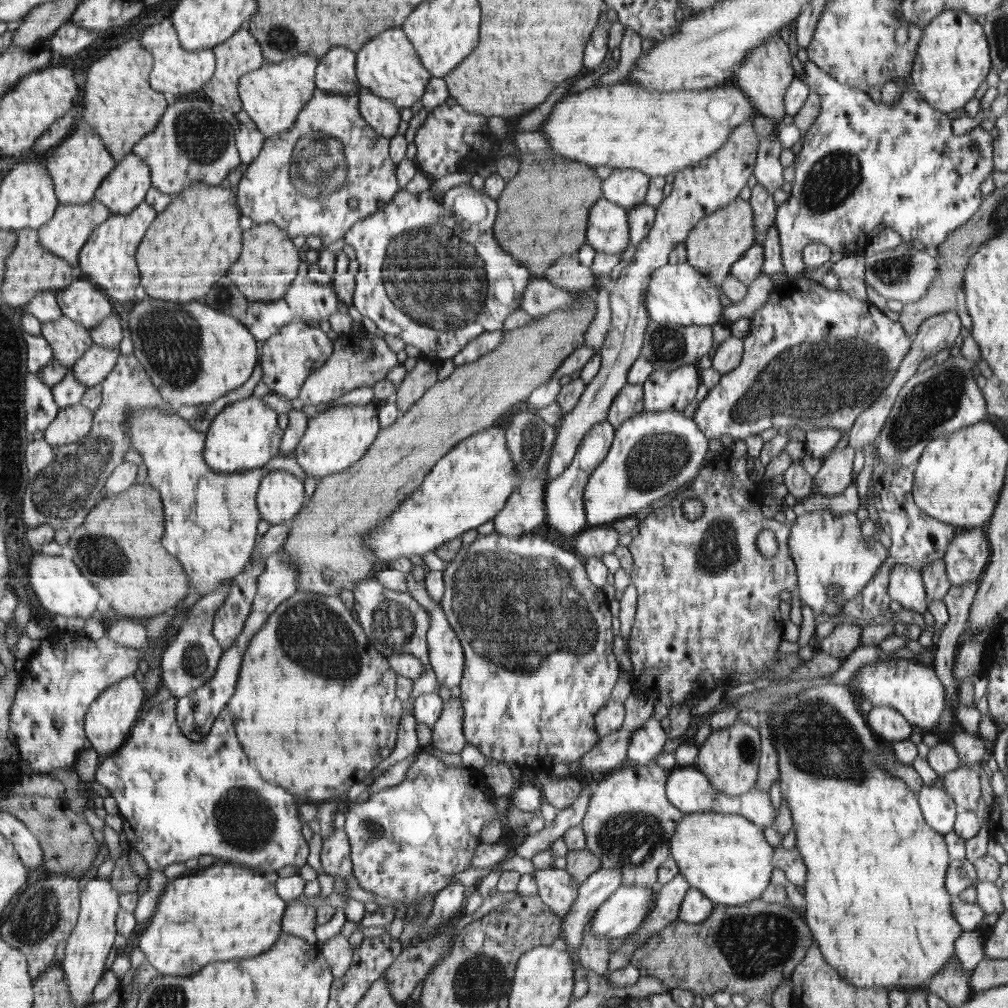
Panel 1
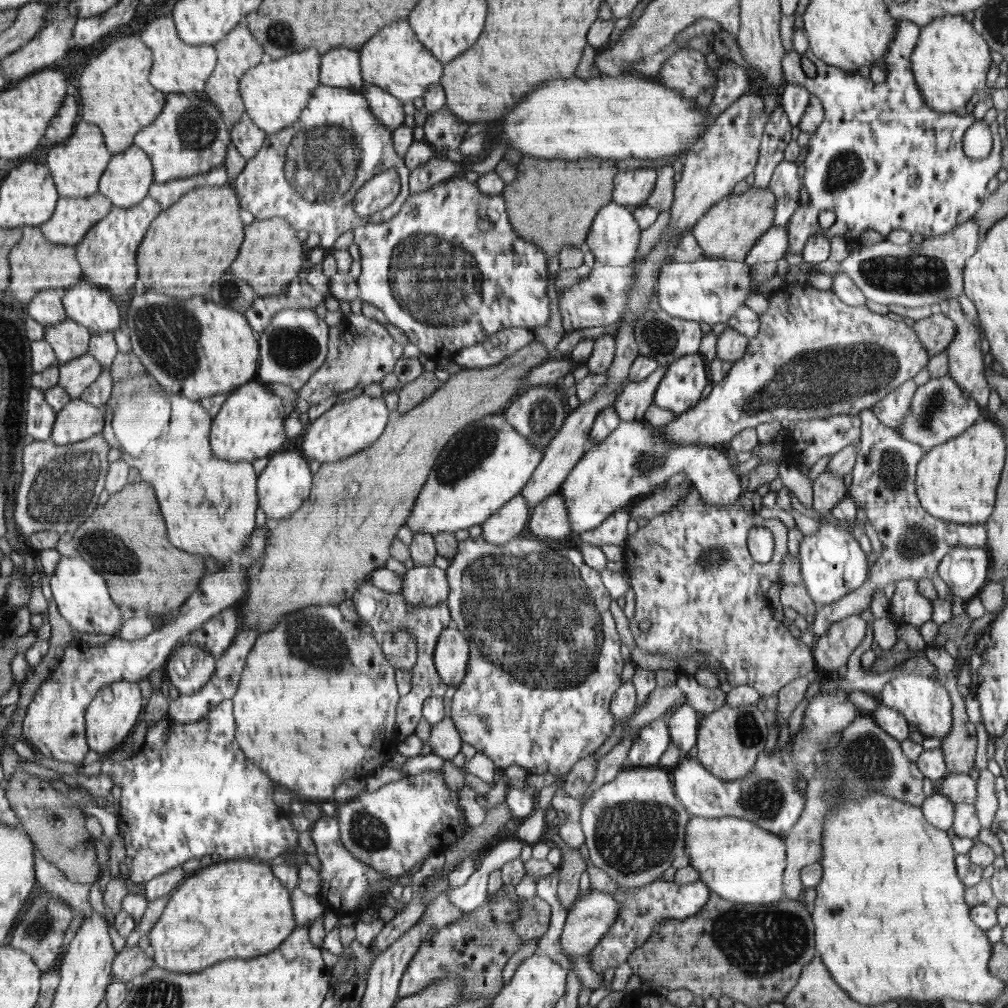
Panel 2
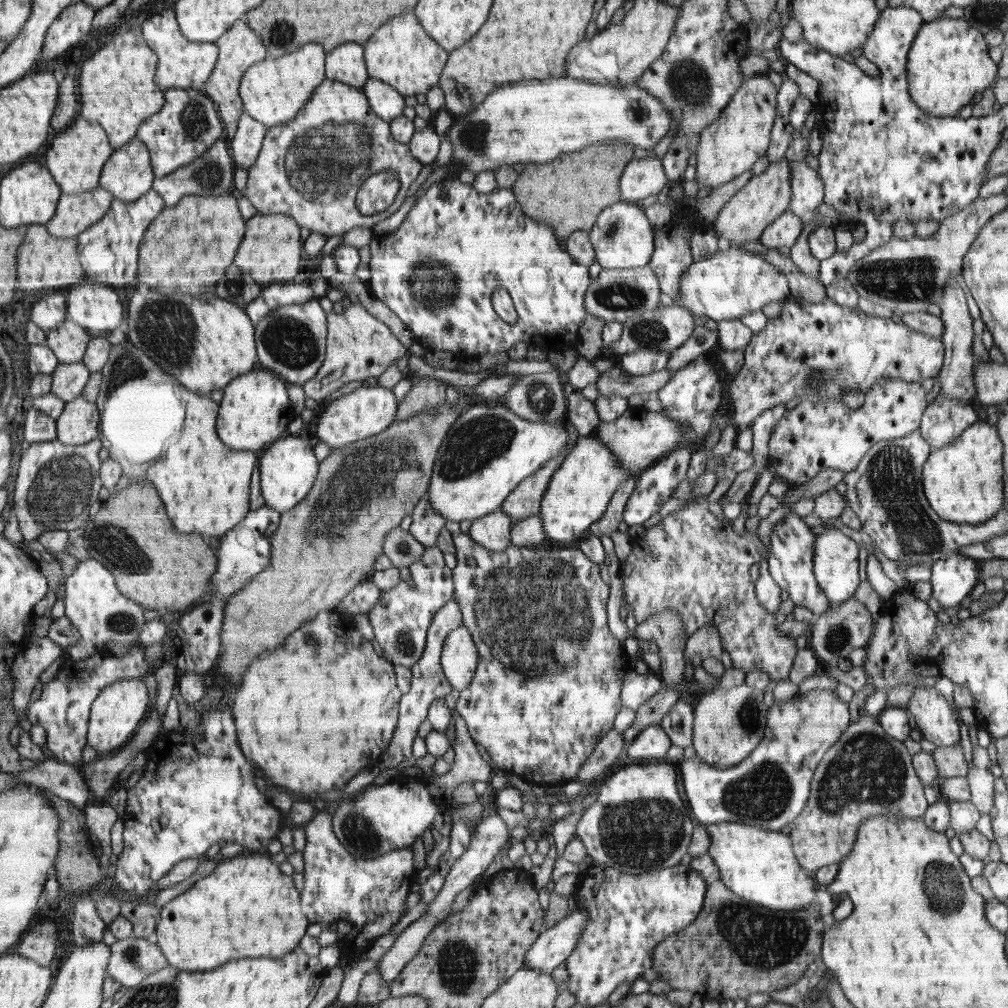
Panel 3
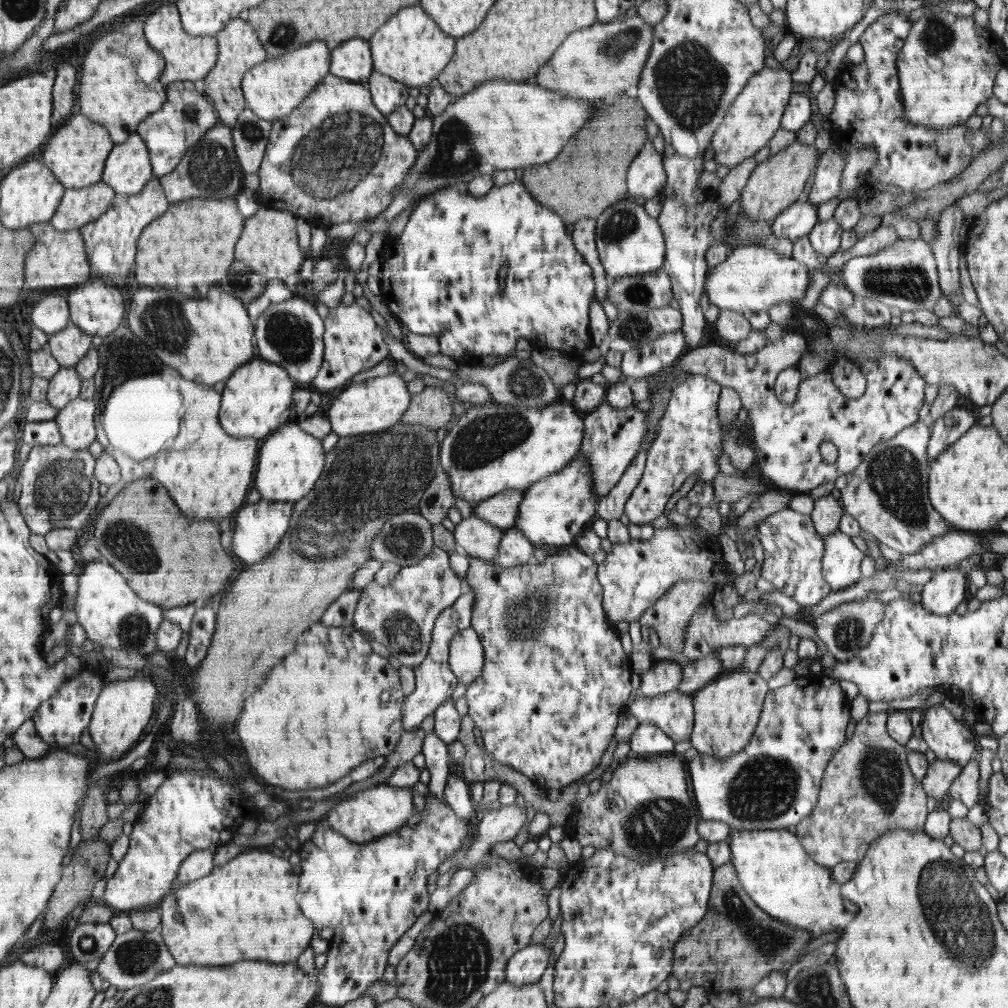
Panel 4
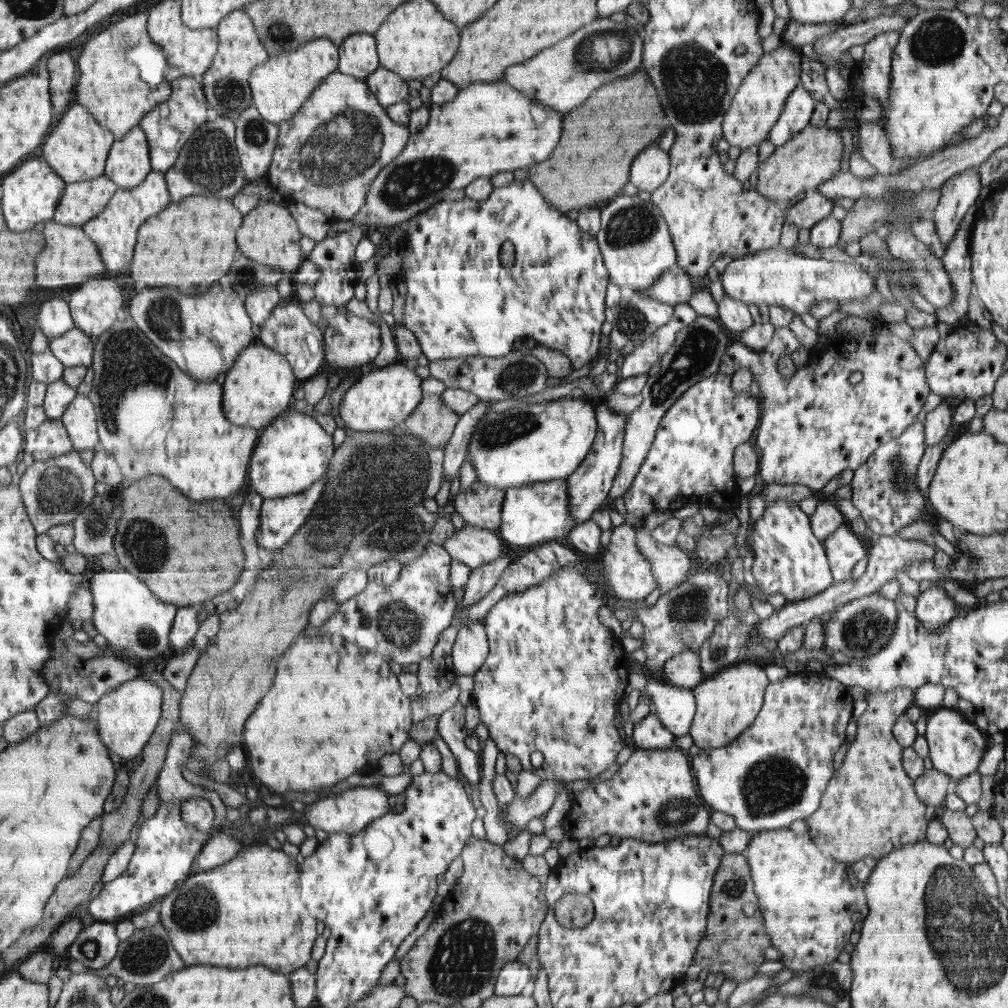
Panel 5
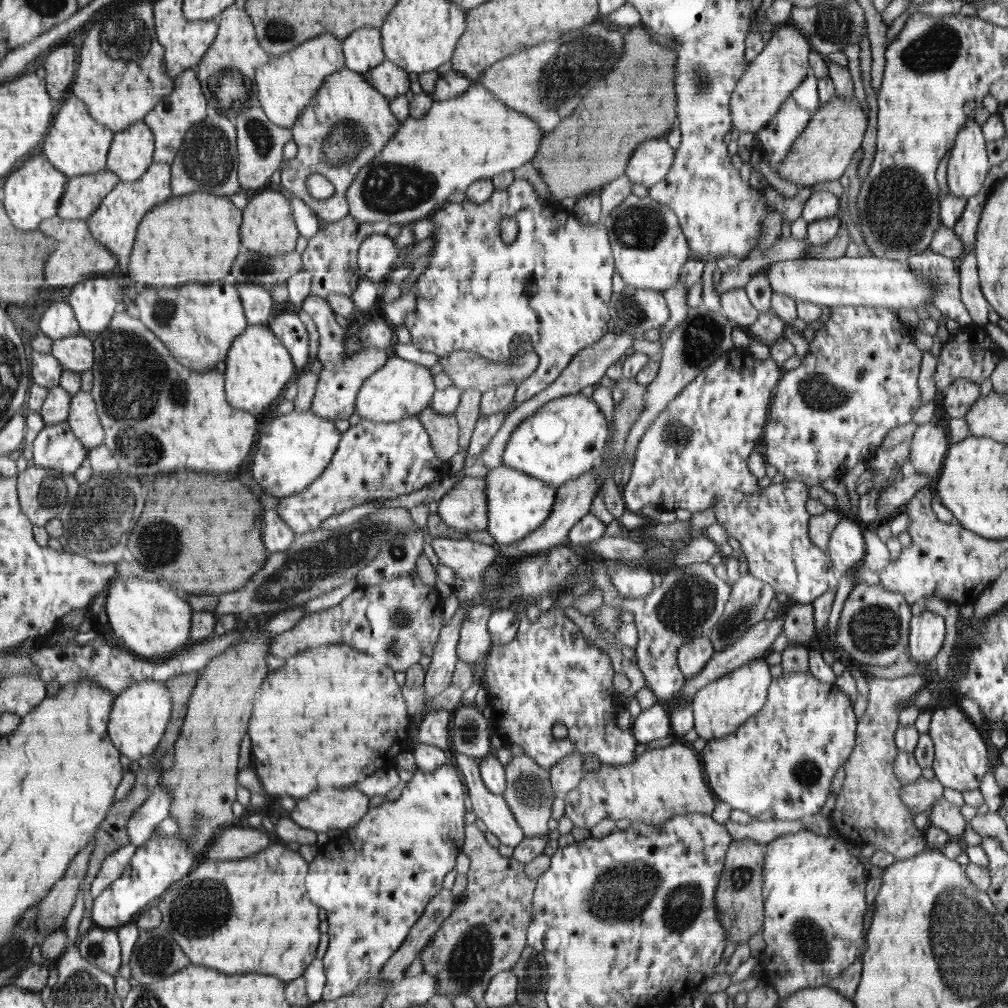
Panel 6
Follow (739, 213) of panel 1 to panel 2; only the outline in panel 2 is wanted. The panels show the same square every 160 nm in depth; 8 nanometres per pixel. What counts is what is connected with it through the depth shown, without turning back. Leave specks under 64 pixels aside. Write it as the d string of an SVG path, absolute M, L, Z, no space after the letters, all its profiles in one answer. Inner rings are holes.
M750 187L740 195L730 194L716 203L693 227L693 235L705 259L744 261L760 236L773 226L775 218L775 193L766 188Z

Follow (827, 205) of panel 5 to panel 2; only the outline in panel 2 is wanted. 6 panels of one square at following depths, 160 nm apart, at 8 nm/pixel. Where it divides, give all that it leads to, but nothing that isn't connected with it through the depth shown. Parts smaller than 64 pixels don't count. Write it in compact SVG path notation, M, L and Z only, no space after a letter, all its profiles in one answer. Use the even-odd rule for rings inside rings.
M772 226L760 236L743 262L754 264L780 261L788 252L788 233L785 226Z

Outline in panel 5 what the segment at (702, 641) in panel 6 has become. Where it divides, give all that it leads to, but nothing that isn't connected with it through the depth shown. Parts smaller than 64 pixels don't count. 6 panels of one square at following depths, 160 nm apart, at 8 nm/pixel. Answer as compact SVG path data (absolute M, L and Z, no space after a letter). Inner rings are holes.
M687 650L668 659L663 666L663 678L668 685L692 689L704 681L699 651Z

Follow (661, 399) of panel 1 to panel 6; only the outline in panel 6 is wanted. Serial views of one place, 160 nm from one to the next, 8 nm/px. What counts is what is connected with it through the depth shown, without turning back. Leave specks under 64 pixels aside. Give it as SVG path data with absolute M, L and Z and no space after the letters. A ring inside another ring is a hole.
M735 346L730 352L725 352L720 355L716 359L716 362L712 362L708 368L699 372L698 376L692 379L692 382L690 382L686 388L683 388L681 393L678 394L674 400L671 400L666 405L666 408L664 408L663 412L649 424L644 436L638 443L635 460L633 462L634 468L632 468L632 475L626 486L623 487L621 496L625 500L625 507L634 513L639 513L644 506L649 504L656 505L656 507L662 511L675 511L677 508L684 508L684 510L689 510L692 514L702 512L706 510L706 508L713 508L713 511L716 513L717 523L725 528L728 536L736 539L741 544L743 556L747 558L751 575L769 584L774 590L774 593L784 593L788 595L790 599L793 599L795 604L804 604L812 603L816 598L830 591L830 589L837 589L837 577L839 575L833 567L828 552L818 548L818 546L808 538L809 515L805 505L809 500L808 490L810 490L810 488L800 481L787 481L786 479L780 484L770 484L767 488L760 488L758 478L750 473L750 468L748 467L748 457L750 457L752 450L754 450L754 446L756 446L754 440L758 440L758 438L762 436L762 432L765 431L764 424L766 424L766 418L770 418L770 406L771 400L773 399L772 392L774 392L774 386L778 386L778 382L781 378L782 374L778 374L778 364L776 364L775 360L772 360L771 356L764 361L754 362L754 358L750 356L750 351L747 348Z

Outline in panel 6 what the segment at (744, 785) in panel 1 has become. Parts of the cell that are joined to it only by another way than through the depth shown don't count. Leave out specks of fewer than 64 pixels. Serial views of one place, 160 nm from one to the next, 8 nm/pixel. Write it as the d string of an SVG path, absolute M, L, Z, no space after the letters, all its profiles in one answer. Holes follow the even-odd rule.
M756 658L727 675L716 679L714 683L701 688L691 700L693 708L694 728L699 738L712 741L731 735L762 710L766 700L766 690L769 690L770 670L764 658Z

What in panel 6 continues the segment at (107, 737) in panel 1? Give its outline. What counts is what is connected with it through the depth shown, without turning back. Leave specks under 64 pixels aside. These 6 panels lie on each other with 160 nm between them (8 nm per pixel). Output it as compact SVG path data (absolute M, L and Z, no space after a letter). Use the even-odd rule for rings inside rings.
M140 681L115 695L107 731L112 744L132 761L138 760L142 756L150 756L163 739L167 724L171 720L171 708L174 706L174 704L170 704L168 691L164 682Z

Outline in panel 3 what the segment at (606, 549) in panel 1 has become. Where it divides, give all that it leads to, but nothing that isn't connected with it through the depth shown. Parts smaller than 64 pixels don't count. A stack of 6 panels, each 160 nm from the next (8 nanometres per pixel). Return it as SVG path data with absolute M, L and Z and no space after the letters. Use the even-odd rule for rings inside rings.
M631 474L630 479L620 485L620 489L612 496L611 503L608 504L607 510L604 511L602 519L596 521L596 524L592 526L593 536L596 536L598 539L604 536L610 537L612 533L619 530L623 521L624 509L626 508L628 498L634 491L636 481L637 474Z

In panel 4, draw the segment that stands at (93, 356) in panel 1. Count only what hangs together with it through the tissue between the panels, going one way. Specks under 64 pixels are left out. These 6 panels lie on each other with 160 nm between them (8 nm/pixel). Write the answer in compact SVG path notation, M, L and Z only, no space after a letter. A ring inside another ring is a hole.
M60 367L49 380L47 400L58 410L66 407L71 400L78 398L82 391L83 380L75 367Z

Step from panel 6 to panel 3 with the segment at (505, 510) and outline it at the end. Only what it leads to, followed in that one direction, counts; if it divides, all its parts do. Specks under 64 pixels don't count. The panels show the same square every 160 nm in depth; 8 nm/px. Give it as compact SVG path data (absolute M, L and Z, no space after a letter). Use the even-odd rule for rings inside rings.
M590 434L590 435L581 435L579 437L579 442L575 445L575 448L573 450L570 450L570 455L568 457L564 458L564 463L562 463L562 467L556 471L556 474L552 476L552 480L550 480L550 483L548 483L548 490L546 493L544 493L544 498L542 500L542 503L540 503L541 506L541 512L540 512L540 518L542 518L542 526L544 526L544 534L546 534L546 538L548 540L553 541L560 541L560 542L580 542L582 540L582 533L586 532L586 530L591 529L594 524L596 524L596 521L602 519L602 516L604 515L604 511L607 510L608 504L611 503L612 496L615 495L615 492L620 489L620 485L626 483L628 479L630 479L631 474L637 474L639 476L640 472L631 473L626 472L622 466L620 466L620 460L616 460L616 456L610 452L611 448L608 448L607 444L604 444L604 441L596 434Z

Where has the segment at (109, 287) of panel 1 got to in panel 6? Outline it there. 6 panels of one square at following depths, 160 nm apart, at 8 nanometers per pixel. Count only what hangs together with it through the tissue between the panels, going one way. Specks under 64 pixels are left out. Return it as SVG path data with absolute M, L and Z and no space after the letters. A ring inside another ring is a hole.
M153 162L147 172L135 182L122 182L103 200L99 210L87 219L92 236L103 244L110 253L115 254L119 261L118 272L127 272L132 244L136 240L136 228L142 222L144 215L158 204L167 202L174 194L171 192L171 165L164 162Z

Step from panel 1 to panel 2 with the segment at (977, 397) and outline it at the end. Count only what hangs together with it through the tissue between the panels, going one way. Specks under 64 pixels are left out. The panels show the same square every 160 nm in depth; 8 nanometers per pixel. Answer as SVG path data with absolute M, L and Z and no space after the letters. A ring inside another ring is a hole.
M949 373L937 378L930 377L928 382L917 386L909 404L909 411L896 432L904 440L917 444L926 452L936 445L959 437L962 432L981 420L980 409L979 404L964 392Z

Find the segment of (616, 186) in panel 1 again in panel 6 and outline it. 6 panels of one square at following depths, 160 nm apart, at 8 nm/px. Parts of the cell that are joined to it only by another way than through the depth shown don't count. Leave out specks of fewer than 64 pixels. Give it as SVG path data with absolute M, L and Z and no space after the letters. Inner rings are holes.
M653 138L635 148L627 164L626 176L631 183L643 184L650 189L666 178L670 166L674 166L672 162L675 162L674 150L666 139Z

